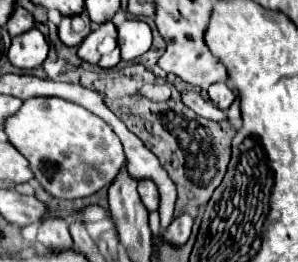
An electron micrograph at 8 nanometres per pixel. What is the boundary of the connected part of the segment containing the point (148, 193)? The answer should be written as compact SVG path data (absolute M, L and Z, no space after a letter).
M139 181L139 197L147 211L159 209L159 191L153 181Z

